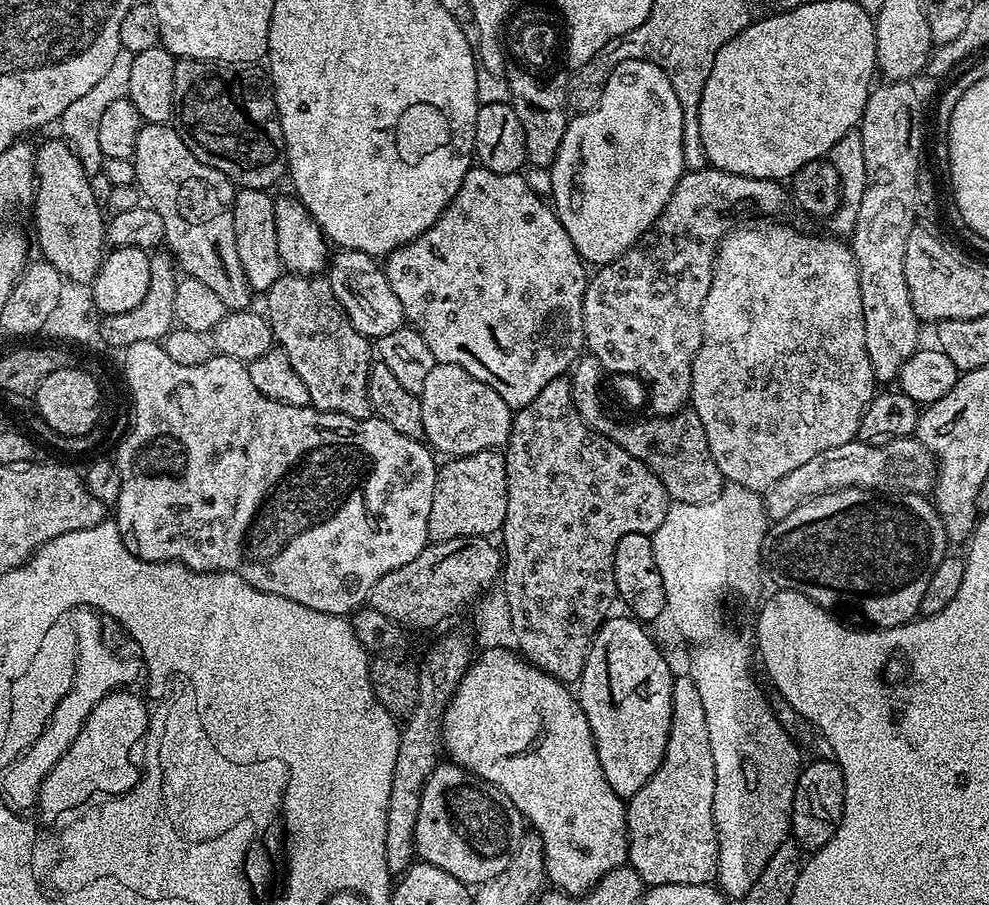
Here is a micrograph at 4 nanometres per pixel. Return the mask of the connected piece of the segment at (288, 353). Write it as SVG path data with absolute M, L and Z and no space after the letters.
M281 274L274 286L268 288L266 299L266 319L272 327L272 339L278 345L279 351L284 353L290 366L294 366L294 374L298 374L298 378L306 382L306 394L310 394L311 407L320 412L346 414L346 418L373 419L374 413L368 397L368 372L374 363L374 348L369 337L354 330L338 298L334 298L334 290L327 279Z

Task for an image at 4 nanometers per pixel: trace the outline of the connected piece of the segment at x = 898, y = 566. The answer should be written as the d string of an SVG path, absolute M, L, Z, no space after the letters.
M839 488L833 492L816 496L810 502L802 502L802 506L798 506L798 510L790 510L790 514L786 514L786 518L775 521L764 533L764 541L760 547L760 563L763 571L767 575L768 572L772 575L772 580L776 583L775 587L777 589L789 588L795 592L806 594L806 598L810 598L815 604L829 610L836 610L839 604L844 608L860 608L861 614L868 619L865 621L869 625L877 628L893 628L894 626L909 624L911 620L920 616L922 594L926 594L926 585L930 583L930 574L934 574L938 562L942 562L942 558L949 551L949 548L950 545L944 534L940 515L936 512L936 506L931 499L915 492L888 495L877 494L867 488Z

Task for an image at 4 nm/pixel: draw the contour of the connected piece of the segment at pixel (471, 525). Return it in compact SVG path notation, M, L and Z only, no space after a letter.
M499 451L479 452L449 459L439 465L434 486L434 502L430 502L428 535L433 541L487 536L499 533L506 518L506 466Z

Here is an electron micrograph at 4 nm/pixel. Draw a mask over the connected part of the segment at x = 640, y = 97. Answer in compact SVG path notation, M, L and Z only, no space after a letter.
M651 60L639 62L620 62L613 67L604 83L602 98L589 112L573 115L568 121L568 129L562 138L562 146L558 146L558 154L554 158L550 175L552 175L552 198L557 218L562 222L566 234L570 234L570 242L578 250L581 260L592 266L603 266L617 260L627 248L633 248L640 237L651 232L653 224L662 214L666 202L670 202L670 194L674 194L674 186L678 186L680 177L684 175L684 111L678 102L678 94L670 82L670 78Z

